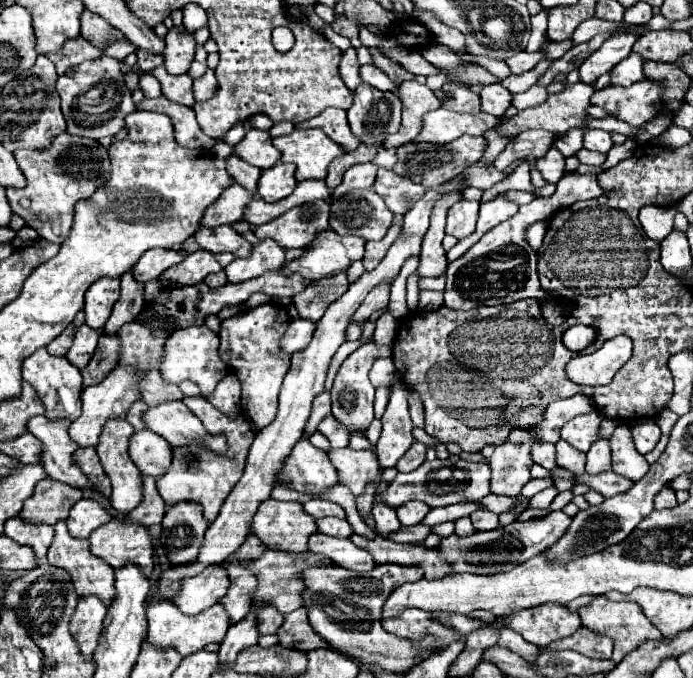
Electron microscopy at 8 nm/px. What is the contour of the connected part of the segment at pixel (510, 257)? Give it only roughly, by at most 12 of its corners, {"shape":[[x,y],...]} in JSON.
{"shape":[[565,173],[449,263],[445,307],[549,301],[525,229],[603,195]]}

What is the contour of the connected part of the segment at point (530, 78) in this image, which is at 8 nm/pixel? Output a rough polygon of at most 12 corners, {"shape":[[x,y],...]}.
{"shape":[[551,59],[539,61],[531,71],[501,81],[511,93],[527,91],[551,67]]}

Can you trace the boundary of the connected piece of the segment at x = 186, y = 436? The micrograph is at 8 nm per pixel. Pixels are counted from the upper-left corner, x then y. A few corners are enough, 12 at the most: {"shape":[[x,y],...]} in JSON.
{"shape":[[183,401],[143,413],[147,429],[171,447],[205,441],[225,453],[225,437],[211,437]]}

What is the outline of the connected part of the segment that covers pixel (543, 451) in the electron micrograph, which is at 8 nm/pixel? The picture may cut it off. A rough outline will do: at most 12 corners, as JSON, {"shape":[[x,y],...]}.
{"shape":[[533,445],[531,457],[545,469],[557,467],[555,445]]}

